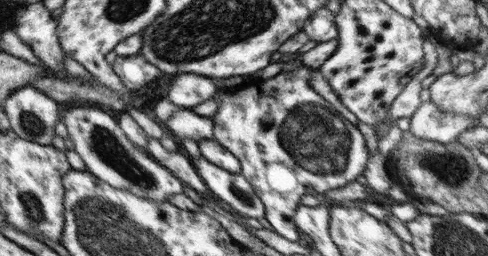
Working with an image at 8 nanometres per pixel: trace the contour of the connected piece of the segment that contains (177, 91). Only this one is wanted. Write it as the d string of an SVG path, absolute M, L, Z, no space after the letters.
M183 73L176 75L167 98L181 109L192 109L202 102L215 98L219 92L211 78Z

